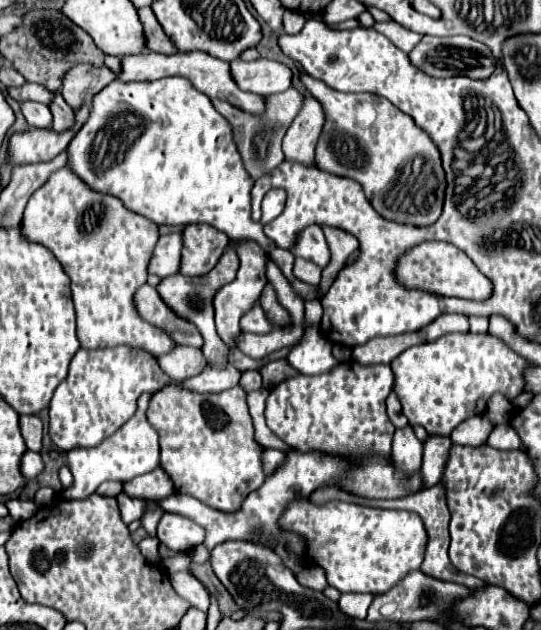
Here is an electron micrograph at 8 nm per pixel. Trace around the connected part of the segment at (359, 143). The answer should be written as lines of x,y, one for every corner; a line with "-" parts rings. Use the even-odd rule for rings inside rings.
301,74
303,84
307,90
323,104
327,122
321,132
319,144
317,144
317,168
353,178
363,186
363,192
367,200
373,204
377,212
391,218
391,210
385,206
385,196
393,188
395,180
399,178
401,170
411,164
415,158
423,158
425,164
431,166
433,174
437,176
439,186
433,192
433,200
425,198
423,210
417,214
409,214
407,222
413,222
415,226
431,226
441,216
443,198
445,198
445,172
441,168
441,156
433,140
409,118
409,114
401,112
395,104
389,100
375,96
375,94
345,94
329,88
323,80
311,78
309,74
-
369,110
369,114
367,114
-
373,116
373,118
371,118

